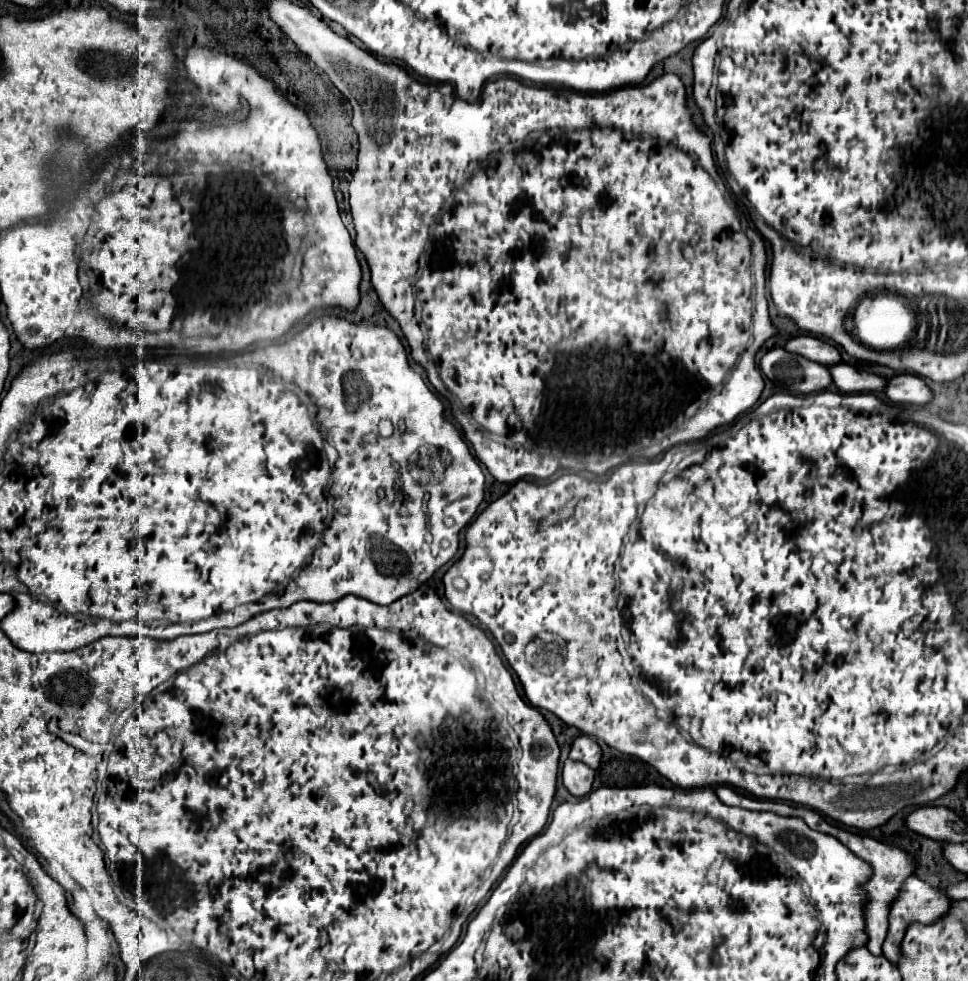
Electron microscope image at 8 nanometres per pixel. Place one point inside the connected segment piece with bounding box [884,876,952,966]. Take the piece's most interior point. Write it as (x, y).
(919, 902)

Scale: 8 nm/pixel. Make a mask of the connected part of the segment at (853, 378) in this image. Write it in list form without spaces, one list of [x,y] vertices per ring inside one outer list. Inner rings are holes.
[[[836,364],[830,366],[830,374],[834,378],[834,384],[842,390],[842,392],[884,392],[888,386],[888,380],[866,372],[866,370],[856,370],[850,364]]]

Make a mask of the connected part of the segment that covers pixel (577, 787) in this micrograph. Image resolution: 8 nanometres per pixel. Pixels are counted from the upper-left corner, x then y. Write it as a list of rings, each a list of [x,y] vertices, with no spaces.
[[[566,760],[564,770],[562,770],[562,782],[570,794],[586,796],[592,790],[594,774],[596,772],[590,766],[576,760]]]

